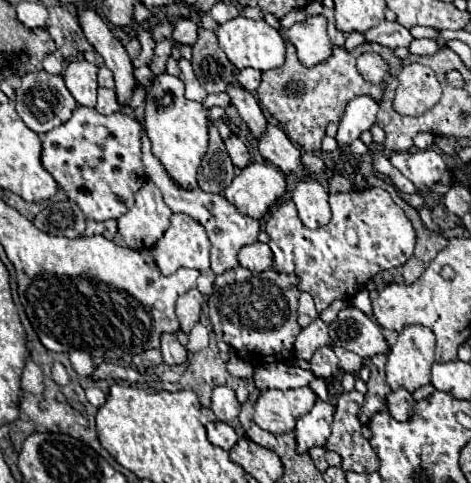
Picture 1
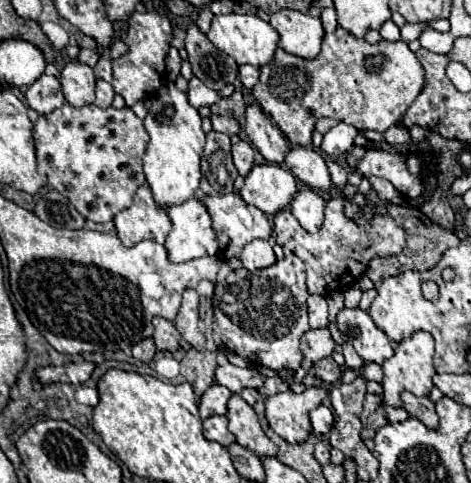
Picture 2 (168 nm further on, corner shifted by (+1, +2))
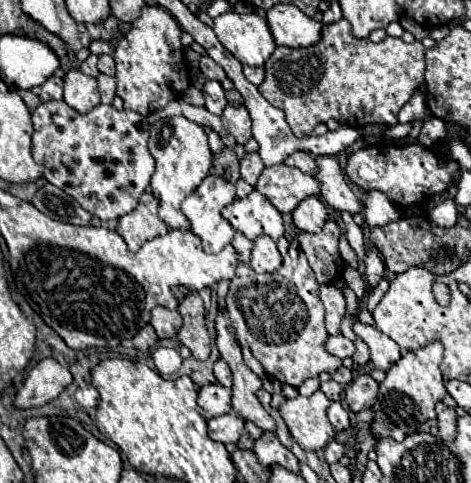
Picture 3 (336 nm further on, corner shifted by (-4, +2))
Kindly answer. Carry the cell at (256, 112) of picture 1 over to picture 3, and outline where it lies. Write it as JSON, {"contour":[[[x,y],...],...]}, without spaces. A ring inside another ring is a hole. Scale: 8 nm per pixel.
{"contour":[[[304,151],[292,153],[290,157],[284,159],[284,163],[290,165],[290,167],[298,167],[302,173],[308,173],[308,175],[314,175],[316,173],[316,163],[314,163],[312,155],[310,153],[304,153]]]}

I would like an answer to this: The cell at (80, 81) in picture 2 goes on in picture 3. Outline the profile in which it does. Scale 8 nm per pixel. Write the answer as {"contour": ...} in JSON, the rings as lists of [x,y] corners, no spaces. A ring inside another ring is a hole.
{"contour":[[[70,69],[64,77],[64,101],[80,113],[94,109],[100,103],[96,79],[78,69]]]}

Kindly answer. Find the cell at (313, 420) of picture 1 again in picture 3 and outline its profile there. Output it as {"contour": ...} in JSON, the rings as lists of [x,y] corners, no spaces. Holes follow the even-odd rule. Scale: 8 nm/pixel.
{"contour":[[[334,401],[334,403],[328,407],[328,421],[332,423],[332,427],[334,427],[336,431],[344,431],[344,429],[348,429],[348,425],[350,425],[348,411],[346,411],[338,401]]]}

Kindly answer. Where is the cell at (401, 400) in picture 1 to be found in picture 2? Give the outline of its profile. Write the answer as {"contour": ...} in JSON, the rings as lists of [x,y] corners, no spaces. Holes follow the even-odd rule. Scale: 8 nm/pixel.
{"contour":[[[403,393],[401,399],[403,399],[403,405],[405,405],[407,413],[415,415],[429,429],[437,429],[439,427],[439,415],[435,411],[435,403],[429,397],[415,397],[411,393]]]}

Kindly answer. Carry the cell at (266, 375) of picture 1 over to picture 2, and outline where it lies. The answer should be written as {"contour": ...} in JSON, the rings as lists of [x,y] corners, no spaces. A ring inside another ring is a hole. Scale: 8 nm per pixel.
{"contour":[[[223,361],[215,369],[215,381],[219,385],[225,385],[229,391],[239,393],[241,389],[254,388],[259,389],[265,383],[265,375],[257,367],[235,367],[229,361]]]}

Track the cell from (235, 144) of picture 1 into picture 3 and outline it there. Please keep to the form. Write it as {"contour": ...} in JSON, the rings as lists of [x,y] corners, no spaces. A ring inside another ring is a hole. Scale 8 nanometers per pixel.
{"contour":[[[246,153],[244,159],[240,161],[240,175],[250,185],[256,185],[262,169],[264,169],[264,163],[262,163],[262,159],[260,159],[258,153]]]}

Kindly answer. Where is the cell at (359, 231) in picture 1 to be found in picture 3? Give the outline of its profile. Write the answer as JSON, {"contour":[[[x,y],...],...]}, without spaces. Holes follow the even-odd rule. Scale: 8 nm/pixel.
{"contour":[[[328,219],[324,229],[320,233],[304,233],[296,231],[292,239],[300,245],[300,249],[306,253],[310,267],[316,273],[316,281],[320,285],[328,285],[340,279],[344,271],[344,261],[340,259],[338,251],[338,237],[340,237],[340,227],[336,221]]]}

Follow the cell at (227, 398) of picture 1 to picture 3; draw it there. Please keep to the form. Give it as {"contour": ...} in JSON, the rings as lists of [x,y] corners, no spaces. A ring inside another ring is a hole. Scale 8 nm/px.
{"contour":[[[218,383],[204,385],[198,393],[198,407],[202,417],[212,419],[212,417],[230,413],[232,411],[230,397],[232,397],[232,391],[226,389],[224,385],[218,385]]]}

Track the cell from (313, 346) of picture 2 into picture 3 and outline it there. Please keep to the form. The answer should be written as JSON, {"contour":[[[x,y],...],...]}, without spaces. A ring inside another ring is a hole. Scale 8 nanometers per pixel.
{"contour":[[[342,335],[328,337],[328,341],[326,341],[324,347],[326,347],[326,351],[328,351],[330,355],[340,357],[340,359],[344,359],[344,357],[352,357],[352,353],[354,353],[354,345],[352,345],[346,337],[342,337]]]}

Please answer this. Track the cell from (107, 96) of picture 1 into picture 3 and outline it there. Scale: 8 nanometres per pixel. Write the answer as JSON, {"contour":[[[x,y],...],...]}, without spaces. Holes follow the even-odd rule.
{"contour":[[[98,75],[98,87],[100,87],[100,95],[102,95],[102,103],[110,105],[114,95],[116,95],[116,81],[110,75]]]}

